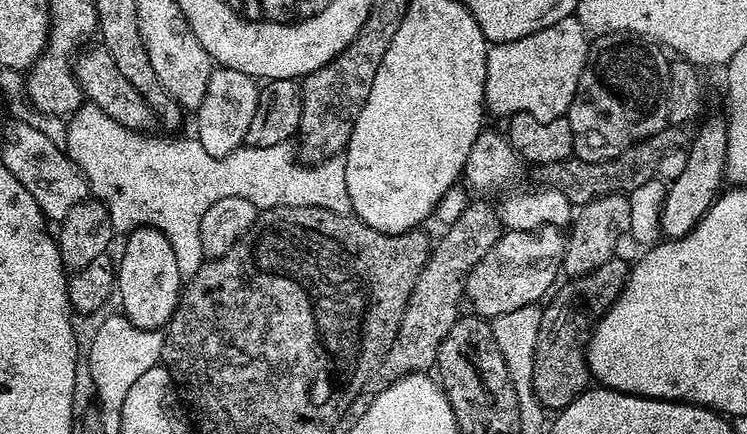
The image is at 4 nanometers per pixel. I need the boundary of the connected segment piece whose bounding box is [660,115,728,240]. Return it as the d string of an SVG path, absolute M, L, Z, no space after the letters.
M723 115L712 116L696 132L696 137L687 145L686 167L676 180L667 185L664 205L660 211L660 231L667 239L677 240L708 213L726 180L726 150L728 149L728 121Z

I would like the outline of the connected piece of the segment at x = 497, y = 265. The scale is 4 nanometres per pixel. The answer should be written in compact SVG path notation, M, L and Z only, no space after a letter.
M549 224L534 232L505 231L500 240L494 242L486 258L464 277L464 294L467 303L472 303L471 311L478 316L493 318L522 306L540 304L553 291L556 275L561 275L565 247L565 233Z

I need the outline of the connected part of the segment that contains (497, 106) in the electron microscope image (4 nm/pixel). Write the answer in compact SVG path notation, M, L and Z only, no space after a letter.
M575 15L562 18L562 22L554 22L554 26L546 26L534 34L526 34L526 38L492 44L486 58L486 82L484 83L484 103L487 111L501 118L507 118L519 112L534 114L534 118L539 120L553 120L559 116L567 116L568 108L572 105L572 99L578 90L580 75L588 61L589 47L589 33L585 32Z

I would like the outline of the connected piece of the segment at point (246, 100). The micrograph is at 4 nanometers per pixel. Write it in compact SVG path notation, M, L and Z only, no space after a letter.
M213 67L210 82L206 82L206 98L202 98L199 108L194 112L194 136L206 154L225 156L244 144L246 130L250 130L250 121L254 118L254 110L258 110L259 97L260 88L253 77L242 74L242 70Z

